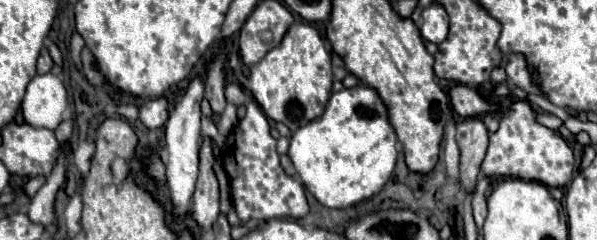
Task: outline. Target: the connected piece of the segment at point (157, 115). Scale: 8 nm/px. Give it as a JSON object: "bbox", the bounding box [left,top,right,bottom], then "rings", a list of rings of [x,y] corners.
{"bbox":[140,98,168,130],"rings":[[[158,98],[158,100],[148,100],[140,106],[140,122],[148,128],[148,130],[156,130],[156,128],[162,128],[168,120],[168,104],[164,98]]]}

